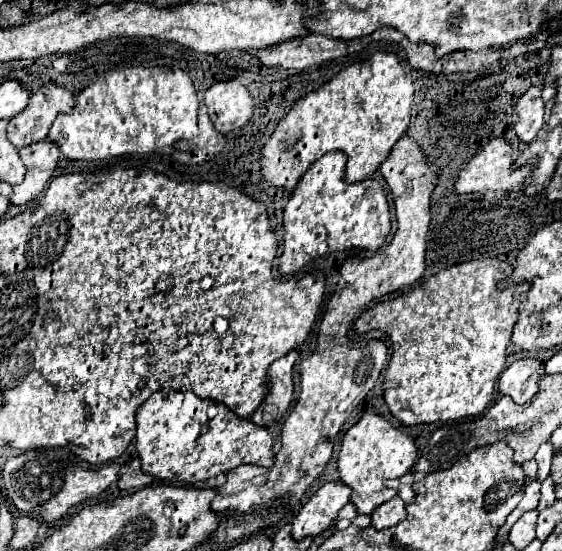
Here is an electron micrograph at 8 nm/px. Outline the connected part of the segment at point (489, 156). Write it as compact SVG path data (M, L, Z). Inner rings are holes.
M503 139L489 141L471 163L459 171L455 191L457 193L485 193L485 191L509 191L521 185L529 175L531 167L513 167L513 157L509 145L503 149Z

